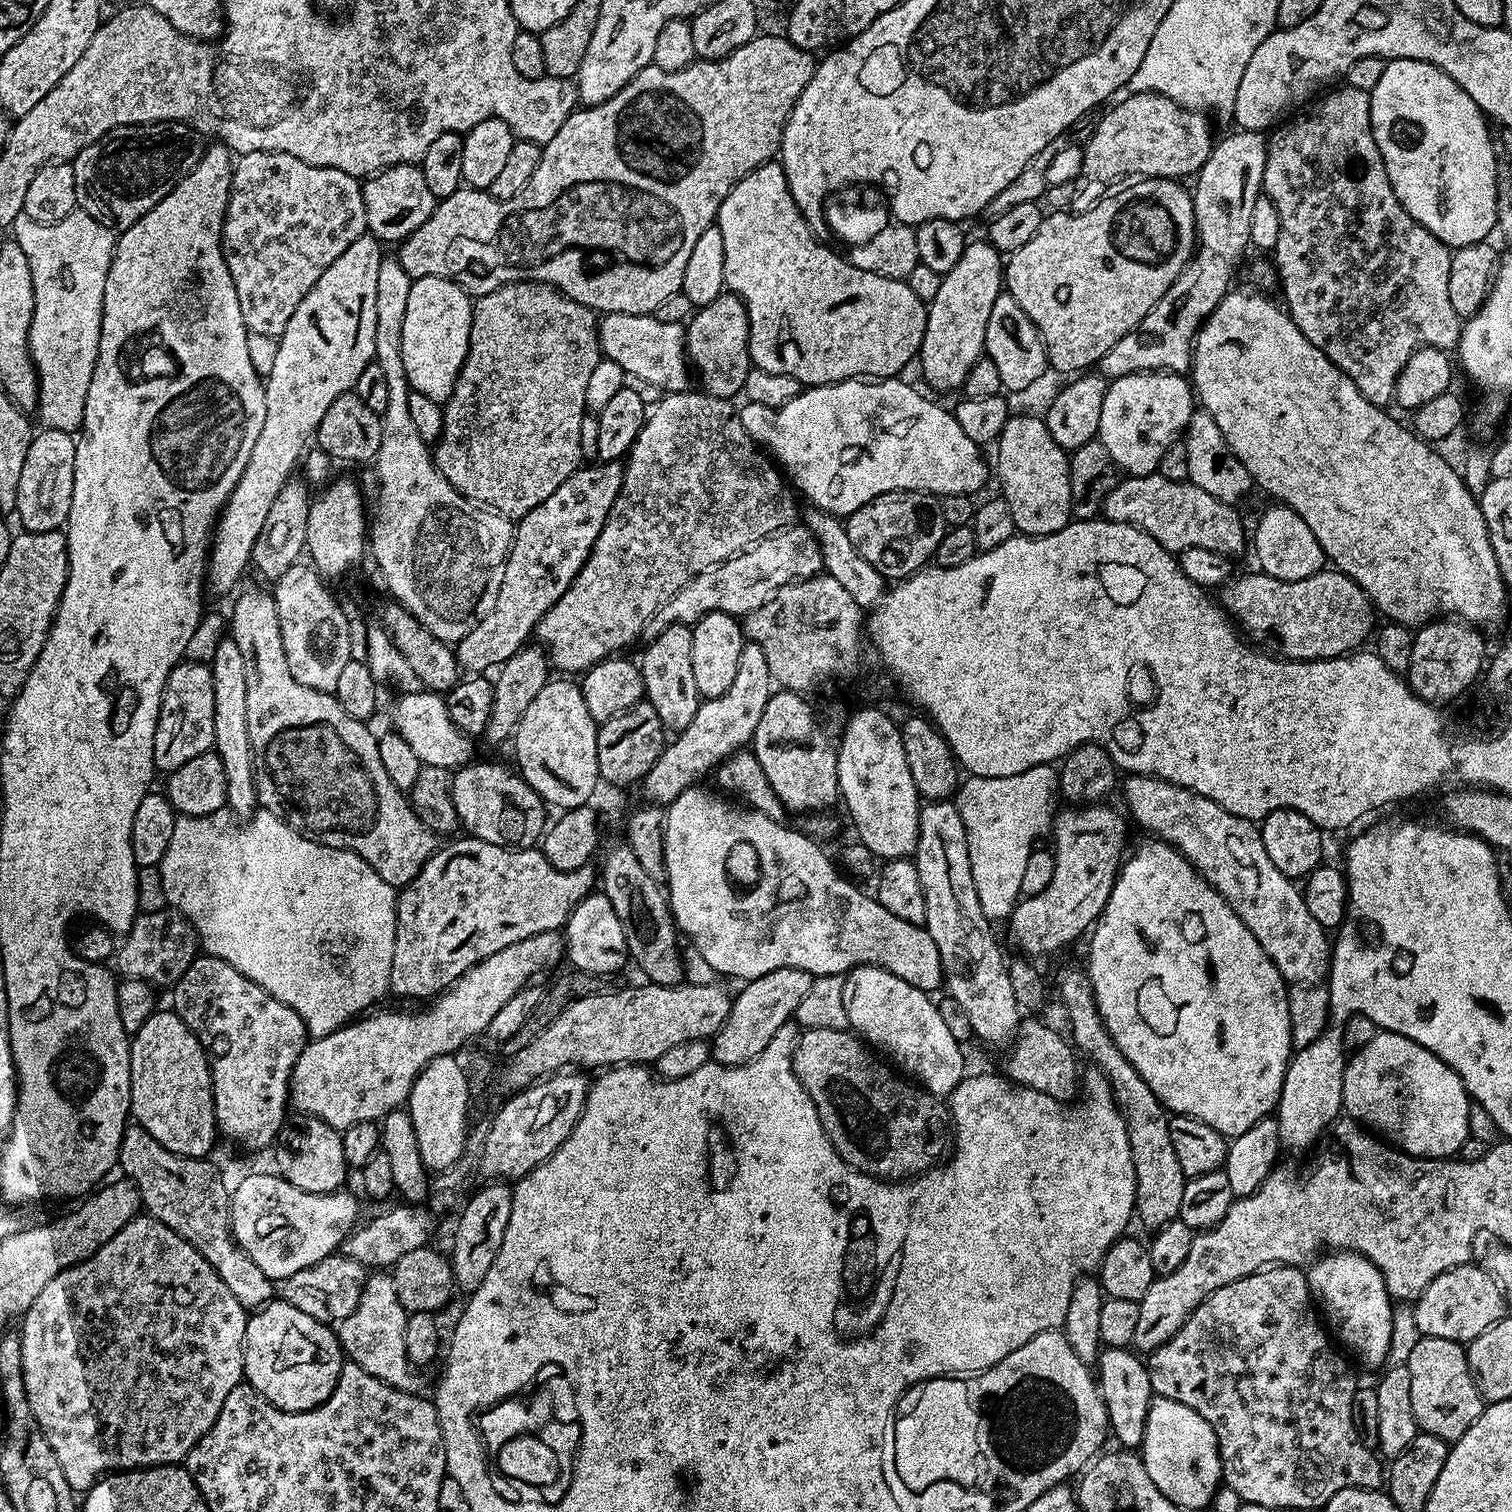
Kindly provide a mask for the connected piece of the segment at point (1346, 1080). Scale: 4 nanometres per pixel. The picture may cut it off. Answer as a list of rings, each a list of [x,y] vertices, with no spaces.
[[[1397,1032],[1375,1033],[1342,1068],[1342,1108],[1357,1124],[1410,1156],[1426,1160],[1455,1157],[1469,1138],[1468,1106],[1470,1097],[1457,1072],[1446,1066],[1430,1050]]]

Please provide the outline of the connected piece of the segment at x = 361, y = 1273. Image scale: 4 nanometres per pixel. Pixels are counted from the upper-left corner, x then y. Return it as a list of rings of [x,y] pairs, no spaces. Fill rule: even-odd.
[[[333,1254],[306,1270],[298,1270],[298,1274],[290,1274],[290,1278],[279,1285],[278,1296],[290,1306],[302,1310],[302,1314],[310,1314],[310,1318],[332,1326],[354,1314],[369,1275],[369,1269],[354,1262],[354,1258]]]

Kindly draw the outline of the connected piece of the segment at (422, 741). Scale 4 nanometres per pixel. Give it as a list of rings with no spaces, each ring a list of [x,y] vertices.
[[[421,690],[419,692],[405,692],[399,697],[396,709],[392,716],[396,719],[395,731],[414,750],[421,765],[442,766],[449,770],[455,770],[471,761],[473,737],[467,736],[462,730],[454,726],[454,722],[448,713],[445,697],[438,692]]]

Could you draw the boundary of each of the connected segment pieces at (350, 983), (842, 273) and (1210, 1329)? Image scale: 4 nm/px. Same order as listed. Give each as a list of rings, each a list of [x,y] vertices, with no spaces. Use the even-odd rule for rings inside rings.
[[[221,810],[209,816],[180,816],[174,826],[174,834],[170,838],[170,850],[162,858],[158,867],[141,868],[136,873],[136,889],[138,890],[137,909],[141,913],[162,912],[166,905],[186,917],[196,931],[199,947],[214,958],[222,958],[238,974],[250,978],[262,990],[266,990],[278,1002],[290,1006],[298,1018],[304,1020],[309,1037],[319,1038],[336,1032],[345,1024],[355,1021],[361,1014],[367,1013],[375,1000],[380,1000],[390,992],[390,966],[394,962],[394,938],[396,937],[396,901],[397,889],[390,886],[379,876],[378,870],[370,866],[357,852],[345,848],[331,848],[319,844],[285,824],[273,812],[267,810],[257,811],[256,815],[241,822],[227,810]]]
[[[769,162],[766,164],[759,164],[758,167],[752,172],[747,172],[745,176],[739,180],[734,187],[730,190],[730,194],[726,194],[726,198],[722,202],[722,206],[718,210],[716,215],[715,227],[722,230],[722,247],[726,249],[726,262],[728,265],[724,267],[724,283],[727,291],[732,293],[744,301],[745,310],[749,316],[749,342],[748,342],[748,355],[751,357],[751,363],[762,369],[764,372],[769,372],[775,376],[789,376],[791,380],[800,381],[801,385],[804,386],[819,386],[821,384],[839,384],[842,380],[850,380],[853,378],[896,378],[901,375],[900,372],[908,363],[915,361],[918,356],[918,345],[920,337],[924,335],[924,327],[928,321],[928,309],[925,301],[918,298],[918,294],[914,294],[914,290],[910,290],[910,286],[903,280],[891,280],[888,276],[879,276],[873,272],[867,272],[866,270],[858,270],[847,258],[843,255],[840,256],[836,252],[831,252],[824,244],[819,244],[817,233],[812,231],[812,227],[804,221],[804,215],[798,210],[798,206],[794,202],[794,198],[790,194],[790,186],[788,185],[788,179],[784,173],[784,165],[779,162]]]
[[[1269,1266],[1261,1270],[1261,1272],[1255,1272],[1249,1276],[1238,1278],[1238,1282],[1230,1282],[1230,1286],[1222,1286],[1218,1290],[1214,1290],[1214,1294],[1207,1296],[1205,1300],[1192,1311],[1190,1318],[1182,1325],[1182,1327],[1180,1327],[1178,1334],[1174,1334],[1174,1338],[1170,1338],[1162,1346],[1158,1346],[1152,1353],[1150,1353],[1147,1357],[1146,1363],[1148,1366],[1148,1373],[1150,1374],[1150,1382],[1152,1383],[1152,1391],[1156,1396],[1165,1396],[1174,1402],[1182,1402],[1186,1406],[1190,1406],[1190,1410],[1198,1410],[1198,1414],[1202,1414],[1202,1418],[1206,1418],[1206,1422],[1210,1422],[1210,1426],[1214,1430],[1216,1441],[1220,1447],[1220,1471],[1222,1473],[1223,1483],[1227,1485],[1227,1487],[1232,1488],[1234,1494],[1238,1494],[1243,1503],[1257,1504],[1258,1506],[1270,1506],[1273,1510],[1280,1510],[1280,1508],[1316,1508],[1316,1510],[1320,1510],[1323,1509],[1326,1502],[1330,1502],[1330,1498],[1334,1498],[1334,1494],[1338,1494],[1338,1490],[1346,1490],[1347,1488],[1371,1488],[1376,1490],[1379,1489],[1386,1480],[1385,1469],[1383,1467],[1380,1469],[1380,1463],[1382,1463],[1381,1457],[1377,1455],[1373,1449],[1367,1448],[1362,1442],[1358,1430],[1354,1430],[1352,1403],[1354,1402],[1354,1394],[1358,1387],[1358,1381],[1356,1381],[1355,1374],[1352,1373],[1351,1366],[1348,1365],[1338,1353],[1336,1353],[1335,1347],[1337,1348],[1337,1345],[1330,1339],[1329,1333],[1326,1331],[1325,1325],[1322,1323],[1317,1309],[1314,1307],[1312,1292],[1308,1288],[1307,1275],[1296,1266]]]

